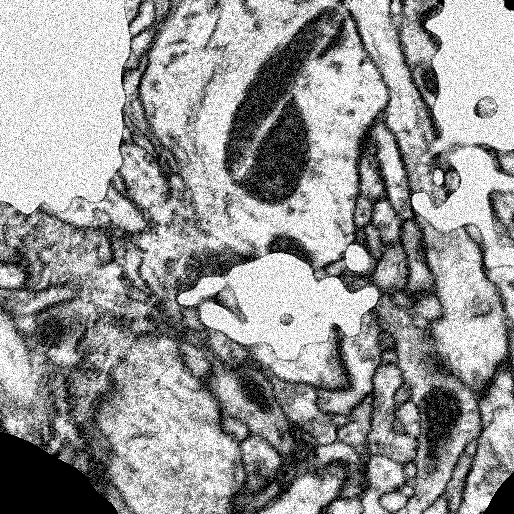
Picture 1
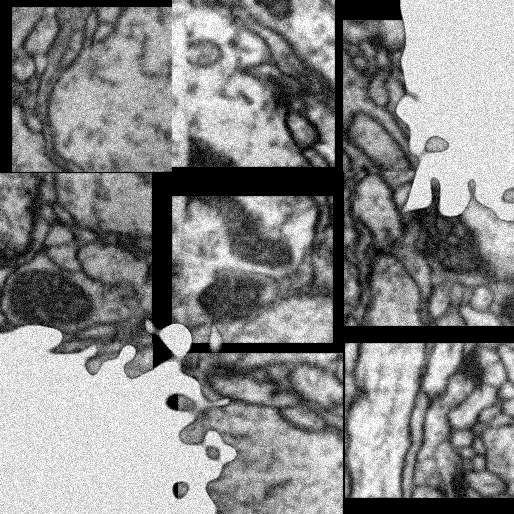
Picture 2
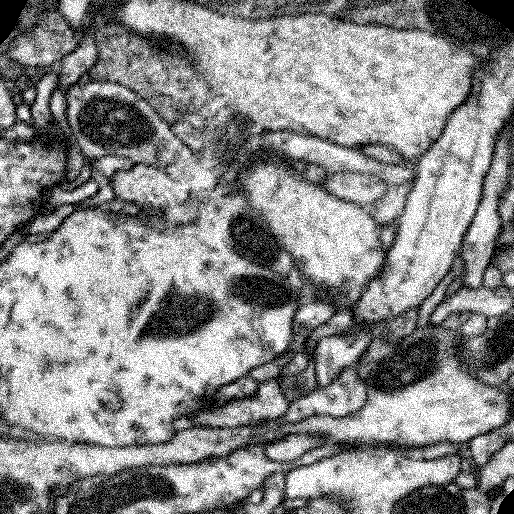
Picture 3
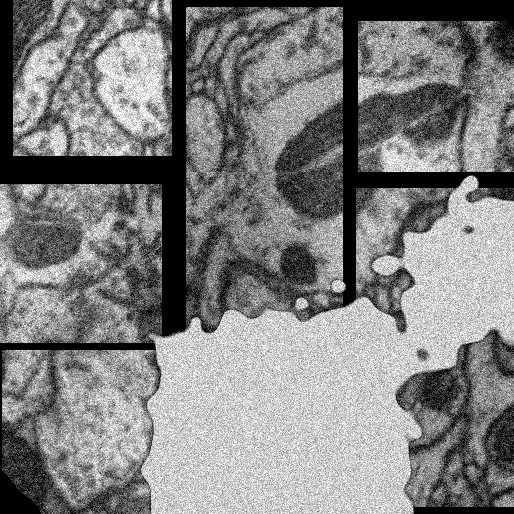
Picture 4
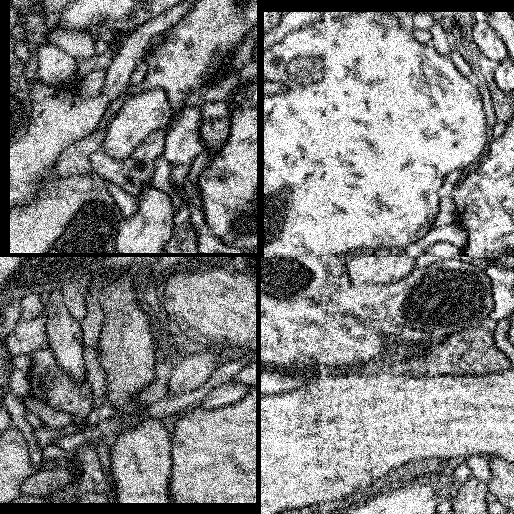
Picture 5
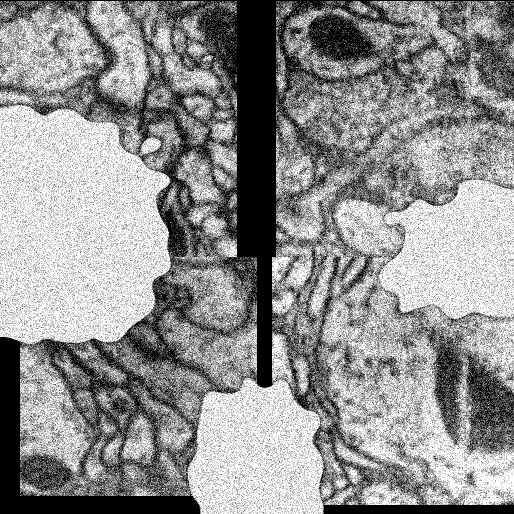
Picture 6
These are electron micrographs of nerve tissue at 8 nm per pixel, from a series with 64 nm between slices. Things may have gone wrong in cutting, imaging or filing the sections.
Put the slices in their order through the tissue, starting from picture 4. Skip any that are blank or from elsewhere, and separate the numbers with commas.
4, 1, 6, 3, 2, 5

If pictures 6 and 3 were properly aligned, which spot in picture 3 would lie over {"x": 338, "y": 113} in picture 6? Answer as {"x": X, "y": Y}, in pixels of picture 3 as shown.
{"x": 148, "y": 59}

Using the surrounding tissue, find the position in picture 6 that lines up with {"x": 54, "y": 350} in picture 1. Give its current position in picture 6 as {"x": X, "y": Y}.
{"x": 415, "y": 190}

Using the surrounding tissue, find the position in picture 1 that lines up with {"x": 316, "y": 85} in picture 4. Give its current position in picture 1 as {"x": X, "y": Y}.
{"x": 217, "y": 78}

